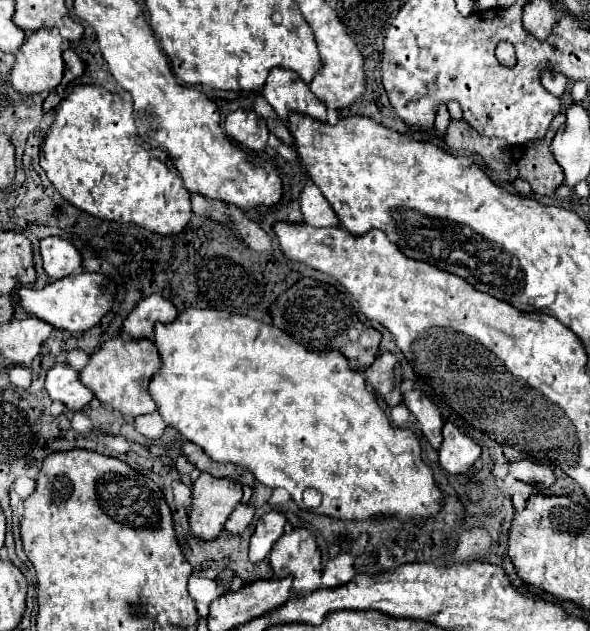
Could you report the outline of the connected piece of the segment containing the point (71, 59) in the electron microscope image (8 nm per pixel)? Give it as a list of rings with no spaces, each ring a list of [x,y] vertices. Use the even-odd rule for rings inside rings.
[[[66,51],[64,61],[66,61],[66,73],[64,73],[62,85],[68,85],[70,81],[74,81],[76,77],[80,77],[86,71],[86,63],[74,51]]]

